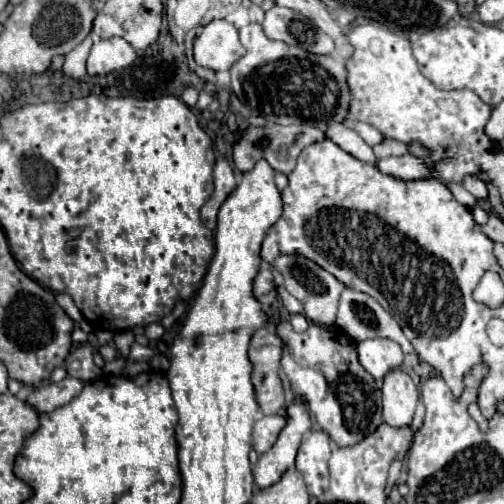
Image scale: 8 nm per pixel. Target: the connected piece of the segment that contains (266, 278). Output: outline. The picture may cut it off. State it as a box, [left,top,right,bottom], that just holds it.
[254,266,276,296]

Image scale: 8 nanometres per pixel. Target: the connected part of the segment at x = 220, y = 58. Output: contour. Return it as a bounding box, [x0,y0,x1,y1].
[194,20,244,70]

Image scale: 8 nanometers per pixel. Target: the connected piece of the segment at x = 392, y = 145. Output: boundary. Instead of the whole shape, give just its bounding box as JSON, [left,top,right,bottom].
[374,138,408,158]

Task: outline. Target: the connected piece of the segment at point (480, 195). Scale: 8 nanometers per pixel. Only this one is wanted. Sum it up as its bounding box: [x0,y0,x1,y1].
[462,178,488,200]

